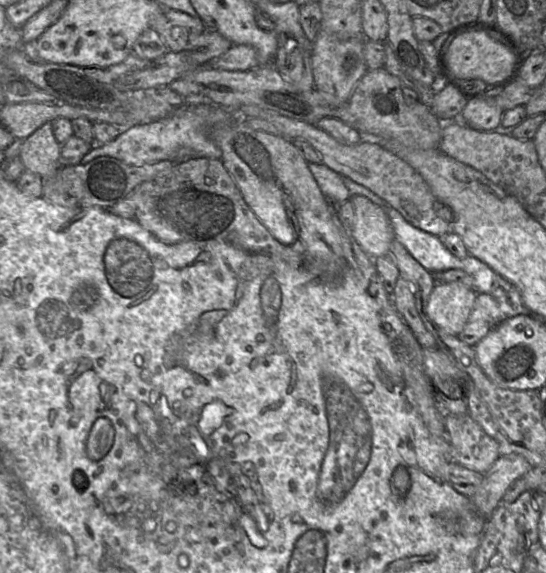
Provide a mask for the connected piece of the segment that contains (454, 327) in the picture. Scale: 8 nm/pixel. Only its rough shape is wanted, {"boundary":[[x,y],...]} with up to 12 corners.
{"boundary":[[437,282],[427,316],[457,336],[477,292],[457,282]]}

